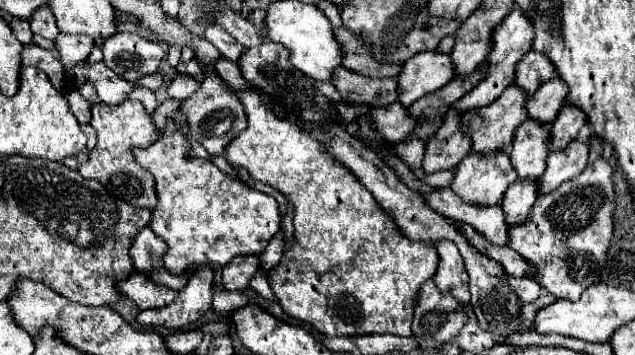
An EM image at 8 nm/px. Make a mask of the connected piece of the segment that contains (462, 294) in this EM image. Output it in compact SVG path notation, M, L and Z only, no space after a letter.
M440 240L434 244L440 256L440 264L434 276L436 286L446 292L450 290L462 304L470 302L470 292L468 292L468 274L464 268L464 260L456 248L454 242L450 240Z

